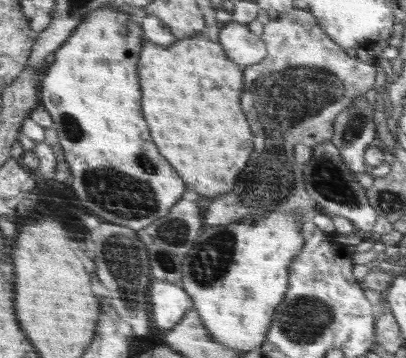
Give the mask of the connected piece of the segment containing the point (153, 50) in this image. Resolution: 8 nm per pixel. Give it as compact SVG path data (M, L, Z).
M203 33L179 39L170 46L146 42L140 70L142 88L146 90L146 118L150 122L150 128L154 130L154 140L158 142L162 154L166 154L170 162L174 162L174 168L186 178L188 186L198 190L200 194L216 198L232 192L236 178L248 164L250 152L254 148L248 122L240 108L242 84L245 84L242 65L229 57L221 42L214 42Z

